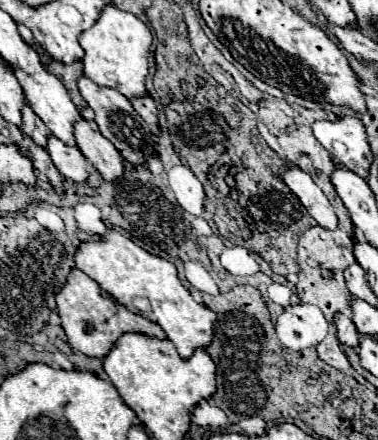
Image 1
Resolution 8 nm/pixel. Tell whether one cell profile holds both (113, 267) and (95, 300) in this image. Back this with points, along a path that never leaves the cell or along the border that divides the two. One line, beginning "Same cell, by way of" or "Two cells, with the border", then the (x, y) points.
Two cells, with the border (76, 268), (91, 277), (93, 281), (96, 281), (106, 296), (112, 297), (120, 306), (126, 307), (134, 313)

